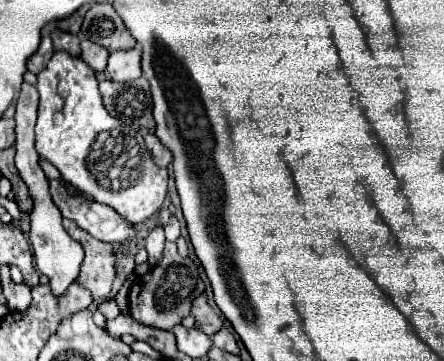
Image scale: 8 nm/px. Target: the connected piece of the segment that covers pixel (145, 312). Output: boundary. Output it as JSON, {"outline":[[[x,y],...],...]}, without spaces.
{"outline":[[[166,242],[162,262],[154,266],[150,272],[146,272],[144,276],[136,276],[130,286],[130,294],[128,294],[130,316],[144,326],[172,330],[186,316],[190,316],[192,298],[196,298],[196,294],[200,296],[202,292],[204,292],[204,282],[200,280],[194,262],[190,258],[182,258],[174,242]]]}

